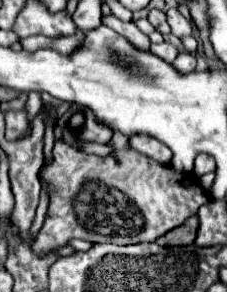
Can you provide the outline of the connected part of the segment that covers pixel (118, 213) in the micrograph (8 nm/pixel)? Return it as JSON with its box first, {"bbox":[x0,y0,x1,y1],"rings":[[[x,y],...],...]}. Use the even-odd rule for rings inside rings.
{"bbox":[31,133,211,257],"rings":[[[113,133],[111,145],[117,147],[111,157],[95,157],[71,149],[65,141],[55,141],[53,161],[43,165],[39,177],[47,183],[49,205],[45,223],[31,241],[37,257],[57,253],[71,239],[87,239],[91,243],[131,245],[155,241],[167,231],[183,225],[211,197],[199,187],[195,175],[183,175],[173,167],[163,167],[129,147],[129,139]],[[117,191],[125,195],[127,205],[117,207]]]}

